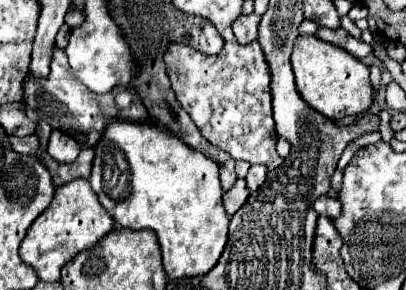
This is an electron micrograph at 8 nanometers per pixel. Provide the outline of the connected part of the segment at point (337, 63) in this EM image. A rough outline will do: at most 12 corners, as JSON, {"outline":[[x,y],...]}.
{"outline":[[298,36],[298,94],[338,120],[370,110],[370,68],[316,36]]}

